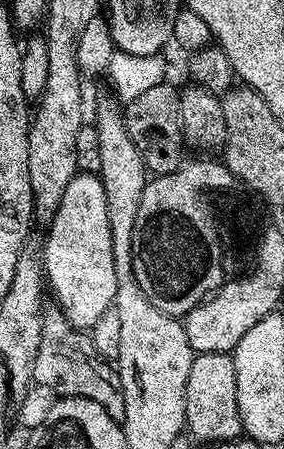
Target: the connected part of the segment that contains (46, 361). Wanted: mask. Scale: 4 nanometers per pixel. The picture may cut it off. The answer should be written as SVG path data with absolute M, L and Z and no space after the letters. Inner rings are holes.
M59 309L43 312L42 335L38 341L38 353L34 357L35 385L46 385L58 397L82 397L90 401L98 401L110 417L123 420L124 394L120 384L120 376L109 360L103 359L94 349L91 334L81 328L72 327L70 321Z

